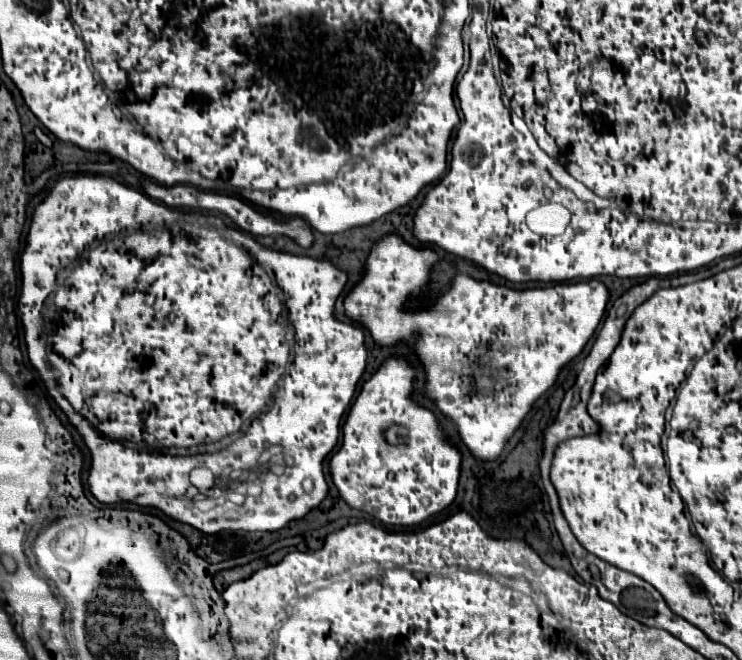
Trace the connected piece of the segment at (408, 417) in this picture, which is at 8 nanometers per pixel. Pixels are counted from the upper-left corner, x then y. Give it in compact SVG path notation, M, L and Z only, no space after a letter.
M393 356L381 364L371 380L363 384L363 390L351 406L347 422L343 424L341 450L335 452L329 466L339 494L349 506L371 514L383 524L409 526L423 522L453 502L459 484L461 458L461 448L447 438L441 420L431 408L425 408L415 400L413 366L407 360Z

